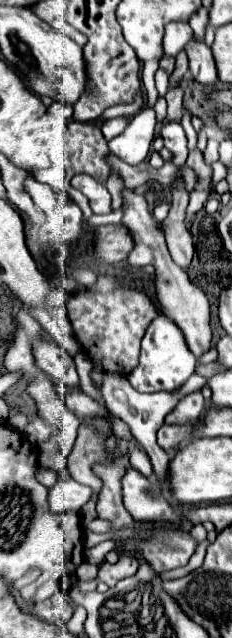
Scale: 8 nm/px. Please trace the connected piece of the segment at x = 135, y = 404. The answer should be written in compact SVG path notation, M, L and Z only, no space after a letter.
M105 374L105 376L103 376L101 396L105 398L107 408L109 408L115 416L123 418L123 420L129 424L133 436L135 436L137 442L143 446L143 450L149 454L151 464L153 464L153 472L155 472L155 478L159 480L159 484L163 484L163 480L167 478L167 462L171 462L171 456L169 456L163 448L159 448L159 444L157 444L157 440L155 440L155 432L161 428L163 418L177 406L177 402L179 402L185 394L195 392L195 390L201 390L205 384L207 384L207 378L203 378L203 376L199 376L199 374L193 374L193 376L191 376L177 392L173 392L173 394L169 394L169 392L141 394L141 392L137 392L137 390L129 384L129 380L125 380L123 376L117 376L117 374Z

